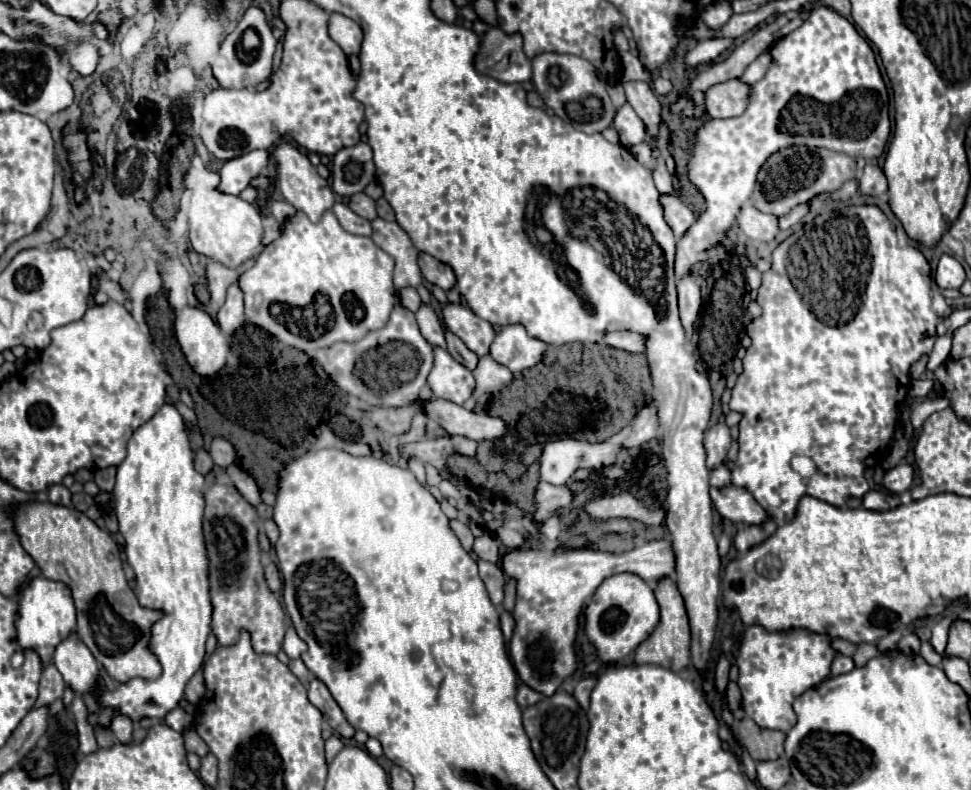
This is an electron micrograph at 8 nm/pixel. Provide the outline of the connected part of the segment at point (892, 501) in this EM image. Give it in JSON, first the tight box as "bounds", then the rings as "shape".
{"bounds":[863,491,899,511],"shape":[[[867,491],[863,495],[863,507],[865,509],[873,509],[873,511],[887,511],[899,505],[899,495],[893,493],[883,493],[883,491]]]}

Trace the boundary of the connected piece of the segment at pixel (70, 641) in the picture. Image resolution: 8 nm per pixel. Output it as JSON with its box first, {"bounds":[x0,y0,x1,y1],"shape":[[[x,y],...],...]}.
{"bounds":[53,631,99,693],"shape":[[[71,631],[57,647],[53,655],[53,663],[63,675],[65,683],[71,685],[73,691],[85,693],[93,691],[99,677],[99,665],[87,645],[79,639],[77,631]]]}

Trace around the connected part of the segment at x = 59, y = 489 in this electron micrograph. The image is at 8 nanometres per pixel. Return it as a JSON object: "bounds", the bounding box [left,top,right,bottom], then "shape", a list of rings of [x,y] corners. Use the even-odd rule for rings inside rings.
{"bounds":[47,483,71,507],"shape":[[[59,483],[59,485],[51,485],[49,491],[47,491],[47,497],[49,497],[51,503],[65,505],[65,507],[71,505],[71,493],[69,493],[69,489],[67,489],[65,485],[61,485],[61,483]]]}

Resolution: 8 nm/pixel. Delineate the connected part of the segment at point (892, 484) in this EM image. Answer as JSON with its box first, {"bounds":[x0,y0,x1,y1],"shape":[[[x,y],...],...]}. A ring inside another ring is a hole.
{"bounds":[883,463,913,493],"shape":[[[899,463],[893,469],[889,469],[883,477],[883,485],[885,489],[893,491],[893,493],[903,493],[911,487],[913,483],[913,467],[909,463]]]}

